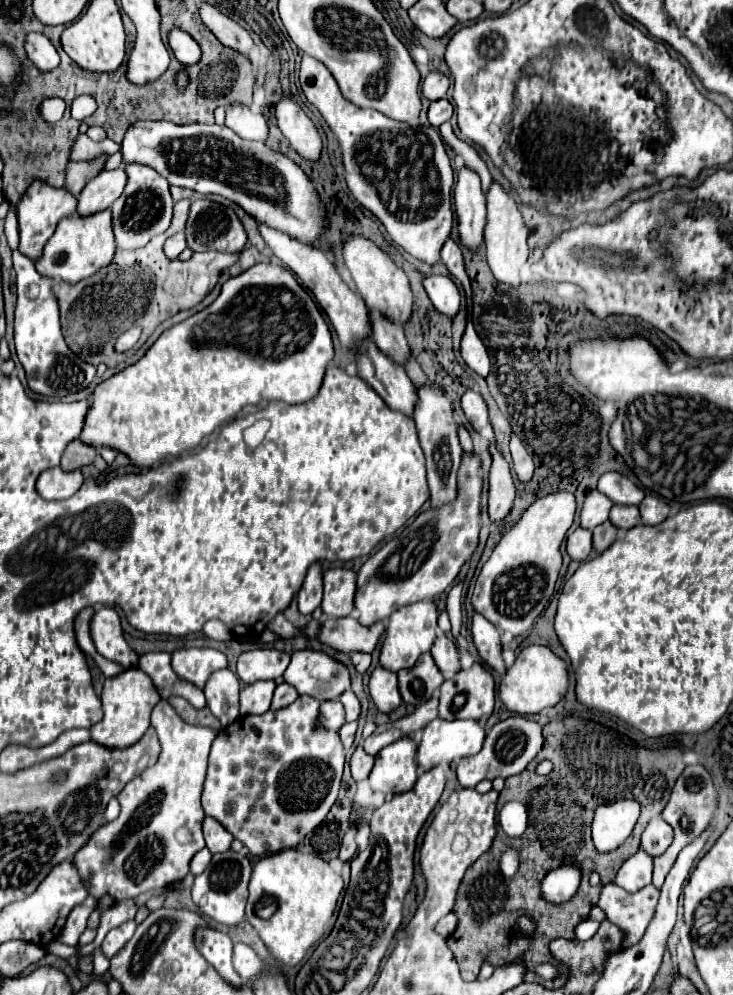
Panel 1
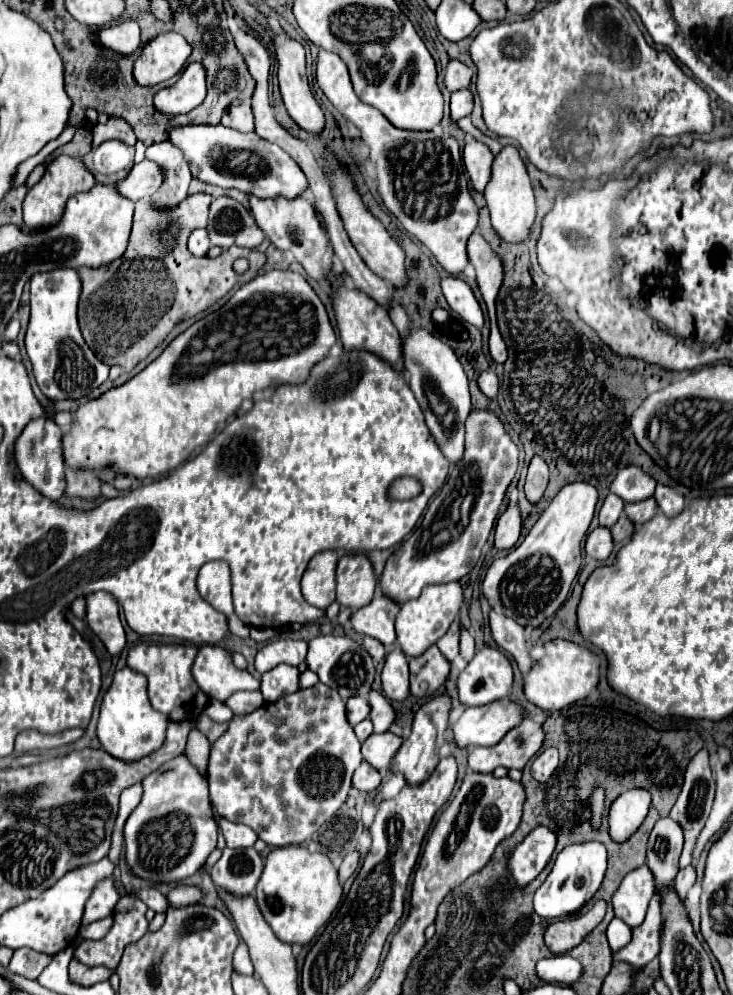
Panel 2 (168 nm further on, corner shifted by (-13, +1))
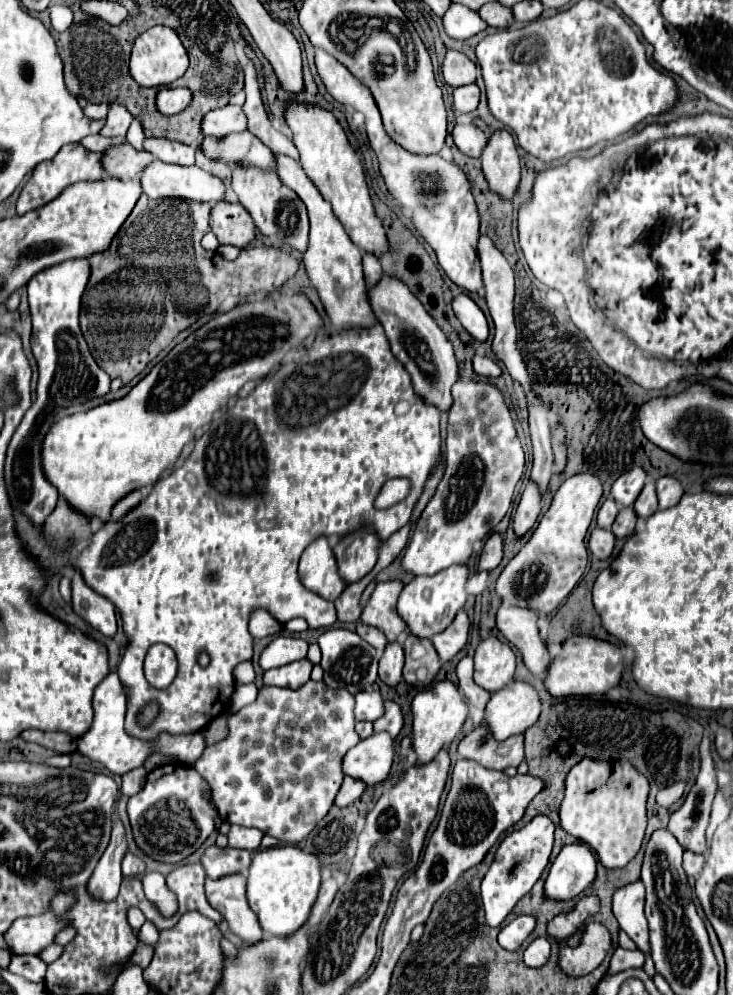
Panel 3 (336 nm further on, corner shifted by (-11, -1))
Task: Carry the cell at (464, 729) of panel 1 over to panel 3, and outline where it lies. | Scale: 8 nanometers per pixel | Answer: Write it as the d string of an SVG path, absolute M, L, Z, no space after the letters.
M513 680L503 690L495 692L487 704L483 724L497 740L523 734L541 714L539 692L523 680Z

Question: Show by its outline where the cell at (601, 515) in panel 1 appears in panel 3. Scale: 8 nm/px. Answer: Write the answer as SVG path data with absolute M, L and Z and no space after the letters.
M607 498L607 500L601 504L599 512L597 512L597 526L599 526L599 528L611 528L611 524L613 524L615 518L617 518L617 514L619 514L617 502L615 502L613 498Z

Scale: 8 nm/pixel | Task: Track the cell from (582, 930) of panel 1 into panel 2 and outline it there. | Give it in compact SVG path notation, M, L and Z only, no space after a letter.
M613 918L611 924L609 924L609 928L607 928L607 938L609 938L613 950L621 950L631 940L631 928L623 920Z

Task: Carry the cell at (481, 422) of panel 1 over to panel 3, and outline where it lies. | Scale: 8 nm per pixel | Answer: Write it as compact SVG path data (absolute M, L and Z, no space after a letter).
M475 354L473 356L473 370L481 378L497 378L501 374L499 364L493 358L483 356L483 354Z

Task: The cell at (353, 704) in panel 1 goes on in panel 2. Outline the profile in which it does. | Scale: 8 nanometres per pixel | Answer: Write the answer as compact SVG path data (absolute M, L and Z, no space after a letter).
M371 690L369 692L369 706L371 706L369 720L373 722L375 732L385 732L395 720L395 712L393 712L389 700L385 696L381 696L377 690Z

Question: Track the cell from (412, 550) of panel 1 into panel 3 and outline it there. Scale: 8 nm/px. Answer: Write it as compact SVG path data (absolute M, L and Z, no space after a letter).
M459 378L455 386L451 388L451 394L453 394L453 404L449 410L449 420L447 420L445 476L441 478L433 500L425 506L421 518L417 520L411 540L405 548L405 556L403 556L403 568L415 576L419 574L433 576L445 570L447 566L463 564L473 552L473 542L483 540L493 530L493 526L499 524L503 516L507 514L513 500L515 486L521 480L525 470L523 448L517 438L513 418L511 418L503 392L485 380Z

